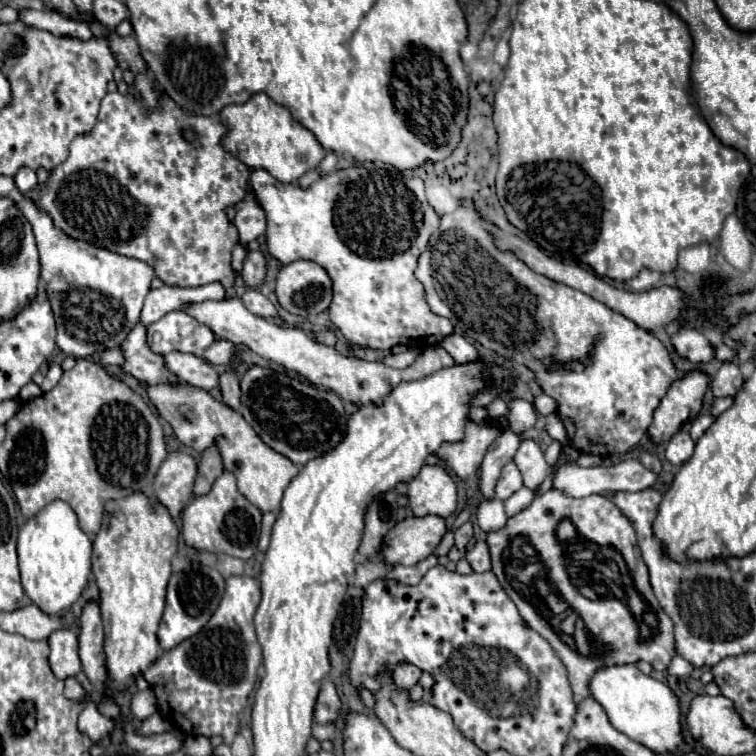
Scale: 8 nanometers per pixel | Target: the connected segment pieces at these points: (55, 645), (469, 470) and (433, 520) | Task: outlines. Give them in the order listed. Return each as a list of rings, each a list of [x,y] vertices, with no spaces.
[[[59,629],[49,635],[49,665],[59,679],[73,677],[81,671],[81,661],[77,655],[77,635],[69,629]]]
[[[489,419],[487,423],[473,423],[467,421],[463,441],[441,445],[441,449],[435,453],[439,459],[445,461],[447,469],[453,471],[457,477],[467,479],[473,477],[489,449],[489,445],[499,437],[501,425],[497,419]]]
[[[437,515],[421,519],[407,517],[399,521],[391,533],[387,533],[383,539],[383,553],[379,553],[379,557],[387,565],[417,565],[435,551],[445,531],[445,521]]]

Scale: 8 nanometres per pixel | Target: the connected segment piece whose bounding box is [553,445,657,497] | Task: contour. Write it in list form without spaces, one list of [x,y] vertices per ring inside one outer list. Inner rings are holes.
[[[567,445],[567,451],[563,451],[559,455],[559,467],[557,467],[557,473],[553,479],[553,485],[571,497],[587,497],[593,493],[617,493],[617,491],[645,491],[645,489],[653,487],[655,479],[657,479],[657,475],[651,473],[647,467],[643,467],[643,463],[637,459],[627,459],[627,461],[621,461],[611,467],[579,467],[575,463],[577,457],[579,457],[579,451],[575,451],[571,445]],[[565,453],[571,455],[571,459],[573,459],[571,463],[563,461]]]

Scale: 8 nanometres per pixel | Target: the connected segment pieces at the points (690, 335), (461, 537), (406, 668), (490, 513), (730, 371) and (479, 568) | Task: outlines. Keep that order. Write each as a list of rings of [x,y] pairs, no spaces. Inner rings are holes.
[[[681,327],[677,333],[673,333],[673,345],[681,357],[693,363],[705,363],[715,357],[715,347],[701,331],[693,327]]]
[[[463,523],[457,531],[455,531],[455,547],[459,551],[465,551],[469,539],[473,537],[473,525],[471,523]]]
[[[399,663],[393,671],[395,685],[399,685],[399,689],[407,689],[407,691],[419,681],[419,677],[421,677],[421,671],[409,663]]]
[[[499,499],[485,501],[477,507],[477,523],[485,533],[501,529],[505,525],[505,521],[507,521],[507,515],[505,515],[503,503]]]
[[[723,363],[713,379],[713,395],[715,397],[727,397],[735,395],[743,385],[743,375],[739,365],[735,363]]]
[[[477,541],[471,551],[465,553],[465,559],[471,563],[473,571],[483,573],[491,569],[491,559],[489,559],[489,547],[485,541]]]

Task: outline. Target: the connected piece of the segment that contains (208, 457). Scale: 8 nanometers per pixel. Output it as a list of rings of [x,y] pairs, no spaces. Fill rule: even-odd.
[[[211,445],[201,453],[201,461],[197,465],[195,495],[205,495],[221,473],[223,473],[223,461],[219,457],[219,447]]]

